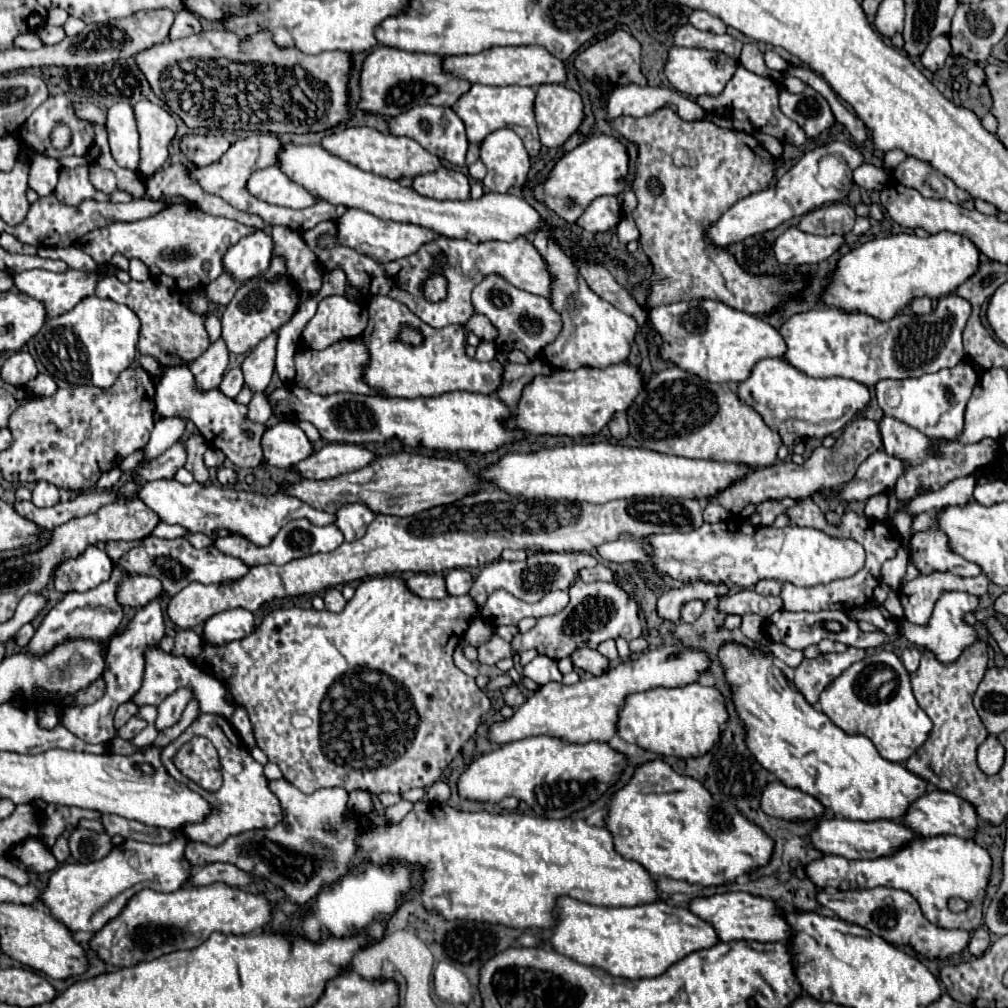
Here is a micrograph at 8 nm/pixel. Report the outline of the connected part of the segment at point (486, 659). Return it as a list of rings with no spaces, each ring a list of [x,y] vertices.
[[[497,634],[489,642],[479,646],[479,662],[481,664],[493,666],[493,664],[497,664],[503,658],[513,658],[513,656],[515,656],[515,652],[513,652],[511,644],[505,642],[503,638],[499,638]]]

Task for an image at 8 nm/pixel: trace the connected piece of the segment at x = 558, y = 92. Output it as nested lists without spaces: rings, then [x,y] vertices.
[[[545,84],[535,92],[535,120],[541,144],[561,146],[583,120],[581,96],[561,84]]]

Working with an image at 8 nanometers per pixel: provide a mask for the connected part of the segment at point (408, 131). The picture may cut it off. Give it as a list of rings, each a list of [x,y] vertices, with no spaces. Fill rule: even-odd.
[[[429,104],[415,106],[397,118],[389,118],[389,126],[391,126],[391,132],[395,136],[413,138],[431,154],[435,154],[441,160],[465,170],[465,152],[467,152],[469,142],[467,142],[465,126],[463,126],[461,118],[451,108],[439,108],[439,106],[429,106]]]

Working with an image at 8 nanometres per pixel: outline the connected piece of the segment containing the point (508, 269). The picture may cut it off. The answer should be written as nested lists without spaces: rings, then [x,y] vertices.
[[[525,236],[515,238],[513,242],[485,242],[485,244],[477,244],[477,248],[471,248],[471,256],[465,258],[465,264],[459,260],[461,272],[467,278],[473,280],[483,280],[489,274],[499,274],[503,276],[507,282],[511,282],[513,286],[531,292],[531,294],[539,294],[539,296],[549,296],[549,282],[551,282],[551,274],[547,270],[545,260],[541,258],[541,254],[535,250],[535,246],[531,242],[527,242]]]

